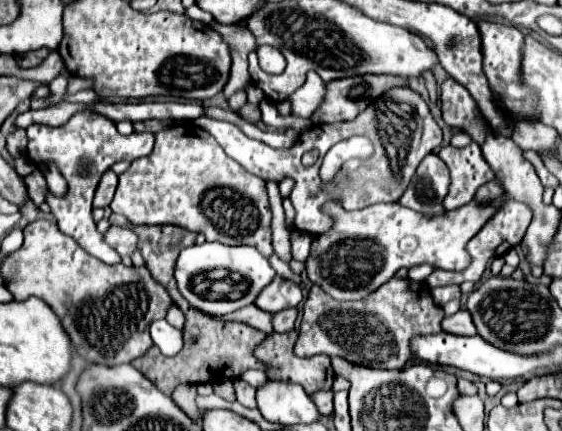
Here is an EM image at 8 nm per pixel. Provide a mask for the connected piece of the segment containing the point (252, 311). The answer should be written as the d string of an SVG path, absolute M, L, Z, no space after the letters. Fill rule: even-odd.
M251 304L251 306L245 306L245 308L239 308L239 310L235 310L233 314L227 314L227 316L215 316L217 320L235 320L235 322L245 322L245 324L249 324L249 326L253 326L253 328L259 328L259 330L263 330L265 334L271 334L273 332L273 326L271 326L271 314L267 314L267 312L263 312L261 308L257 308L255 304Z

